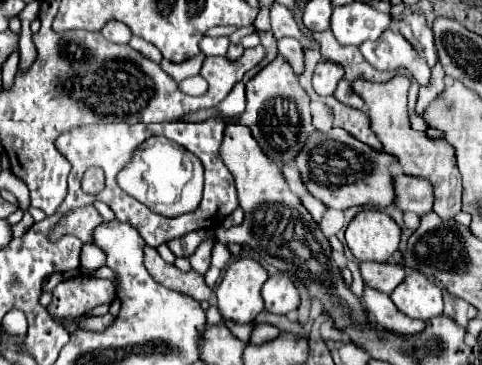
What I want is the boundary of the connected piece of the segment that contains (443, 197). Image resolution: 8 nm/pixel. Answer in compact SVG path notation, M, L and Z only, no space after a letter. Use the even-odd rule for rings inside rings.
M396 75L386 83L354 79L352 89L364 99L370 113L370 121L372 121L372 131L382 141L384 149L398 157L406 175L430 179L430 183L434 185L434 197L436 197L434 211L444 219L452 219L460 211L460 203L462 203L462 179L456 167L456 151L444 137L430 139L426 133L414 131L410 127L410 119L406 111L406 97L410 89L408 77Z

